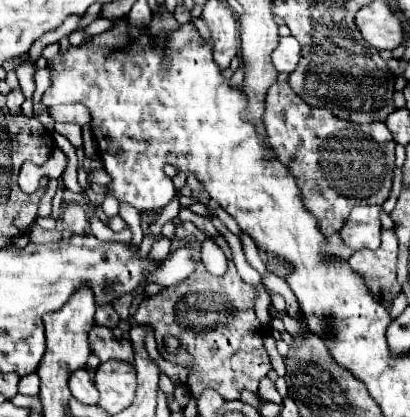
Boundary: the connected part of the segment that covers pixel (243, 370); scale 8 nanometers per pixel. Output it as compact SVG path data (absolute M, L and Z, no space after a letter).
M197 258L195 266L195 272L185 282L185 292L161 292L145 298L133 320L153 326L159 352L169 362L171 356L167 356L163 340L165 336L179 340L181 352L173 360L189 370L187 386L195 398L205 388L213 388L225 400L239 400L241 390L257 392L259 380L271 370L269 356L263 348L261 324L253 310L257 292L239 278L233 264L229 264L223 276L211 276Z

